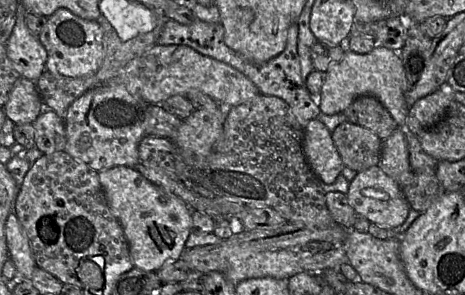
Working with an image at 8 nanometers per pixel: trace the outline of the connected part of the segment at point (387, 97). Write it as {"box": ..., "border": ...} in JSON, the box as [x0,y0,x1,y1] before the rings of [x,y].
{"box":[318,46,410,127],"border":[[[376,46],[367,54],[346,50],[344,56],[332,63],[325,73],[318,97],[320,111],[326,115],[343,113],[359,96],[372,95],[387,109],[399,127],[405,127],[410,107],[404,97],[404,69],[399,54],[385,47]]]}

